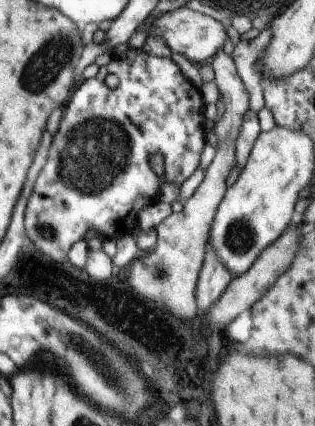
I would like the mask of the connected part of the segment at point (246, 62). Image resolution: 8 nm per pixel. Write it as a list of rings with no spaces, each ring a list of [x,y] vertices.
[[[269,27],[263,31],[250,35],[246,40],[238,40],[231,54],[237,75],[241,79],[248,94],[248,108],[256,113],[264,107],[263,91],[259,85],[261,74],[255,69],[255,63],[261,55],[261,50],[267,46],[271,39]]]

